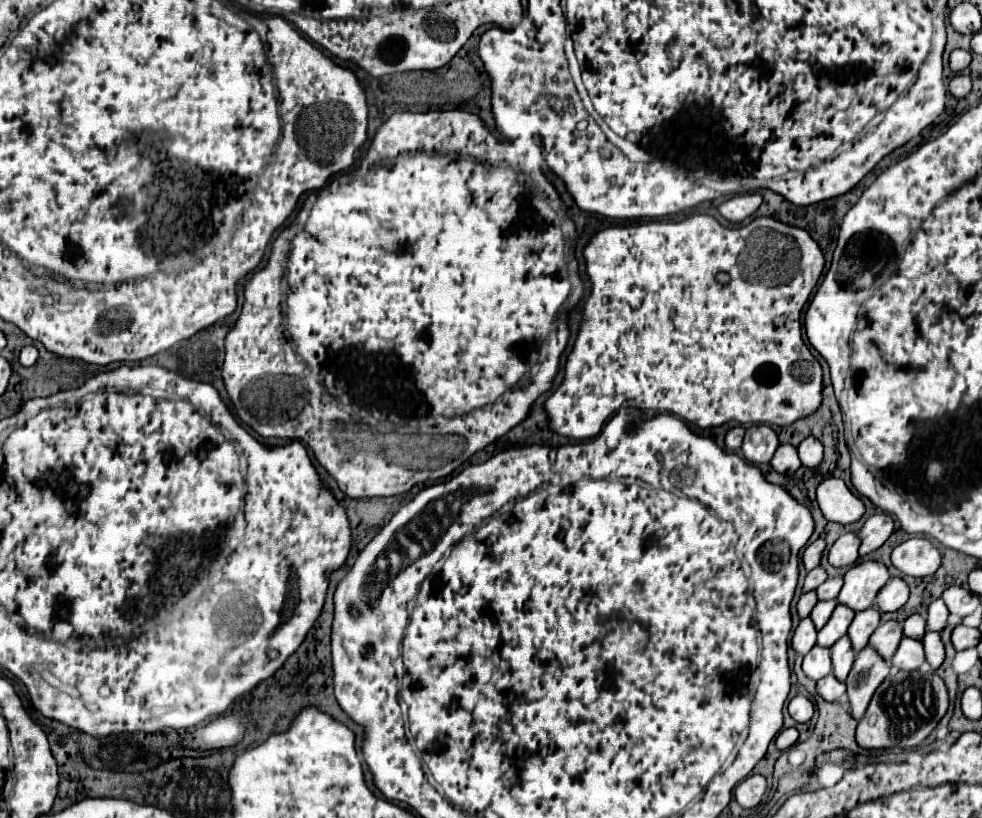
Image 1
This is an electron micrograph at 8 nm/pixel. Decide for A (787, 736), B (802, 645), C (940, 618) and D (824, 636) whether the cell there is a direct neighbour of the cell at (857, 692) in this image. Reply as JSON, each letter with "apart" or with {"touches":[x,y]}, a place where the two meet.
{"A":"apart","B":"apart","C":"apart","D":"apart"}

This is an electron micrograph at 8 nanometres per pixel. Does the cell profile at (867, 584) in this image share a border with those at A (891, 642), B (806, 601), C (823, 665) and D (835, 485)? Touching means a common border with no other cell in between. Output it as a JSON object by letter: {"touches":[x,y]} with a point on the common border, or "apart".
{"A":"apart","B":"apart","C":"apart","D":"apart"}

